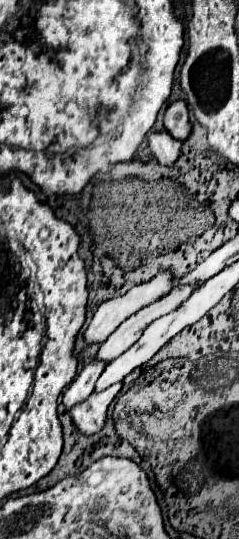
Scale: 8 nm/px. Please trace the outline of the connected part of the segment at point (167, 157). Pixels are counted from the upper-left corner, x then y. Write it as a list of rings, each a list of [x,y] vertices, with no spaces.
[[[168,130],[150,132],[148,144],[150,144],[150,148],[152,148],[154,158],[156,158],[160,164],[170,166],[170,164],[176,162],[176,158],[180,156],[180,146],[182,146],[182,142],[178,142],[176,138],[172,138],[172,134],[168,134]]]

